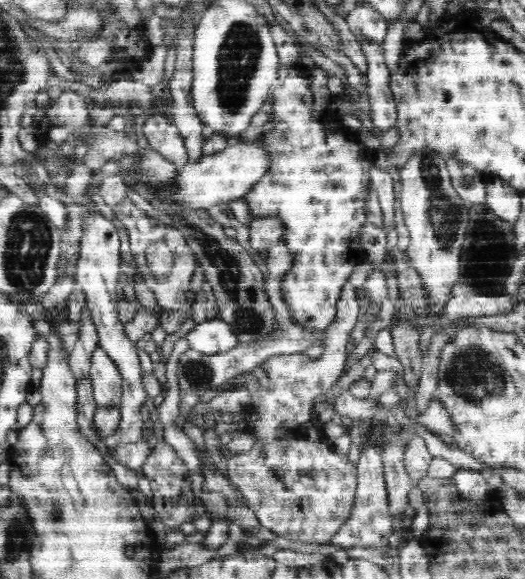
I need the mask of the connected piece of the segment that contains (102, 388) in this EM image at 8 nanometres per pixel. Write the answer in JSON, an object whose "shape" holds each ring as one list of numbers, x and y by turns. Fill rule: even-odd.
{"shape":[[100,344,92,354,89,377,93,386,94,400,100,408,120,406,123,379,114,360,110,359]]}

